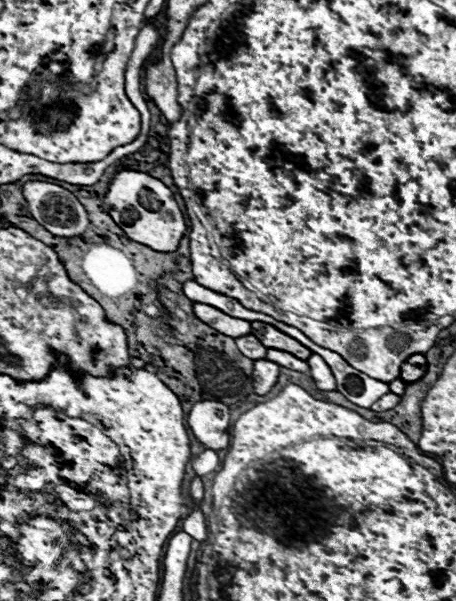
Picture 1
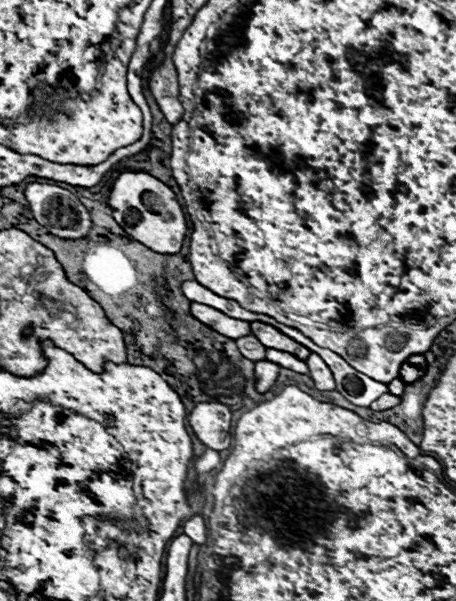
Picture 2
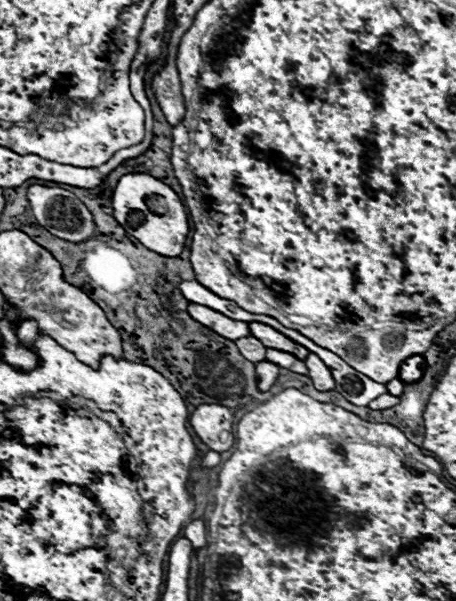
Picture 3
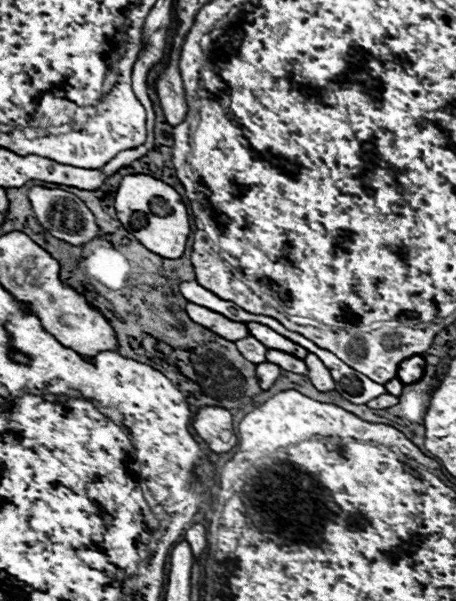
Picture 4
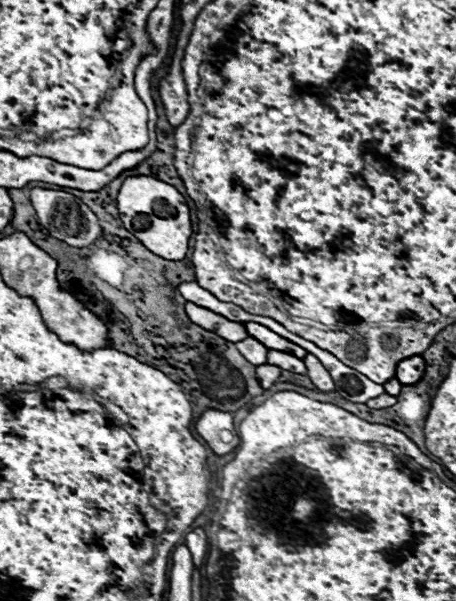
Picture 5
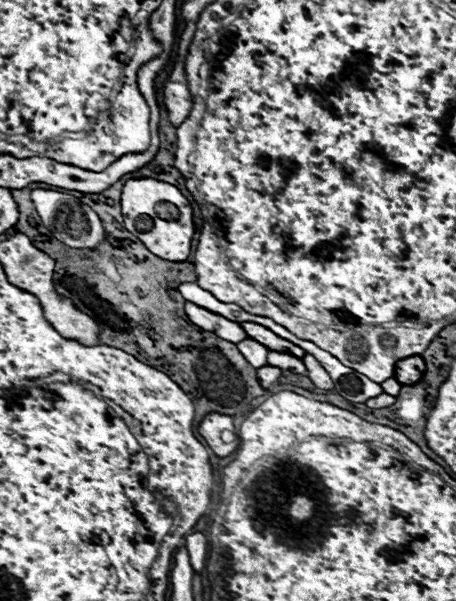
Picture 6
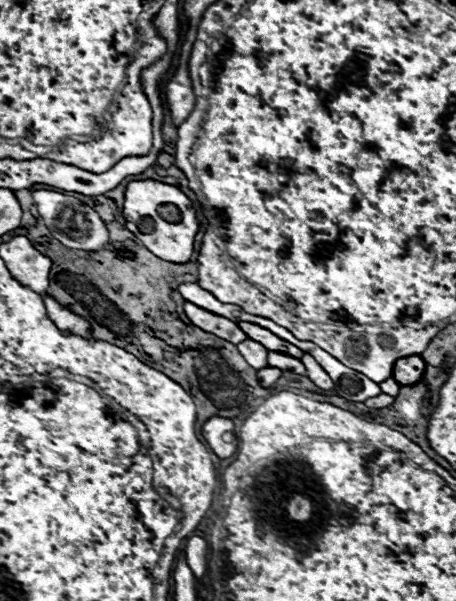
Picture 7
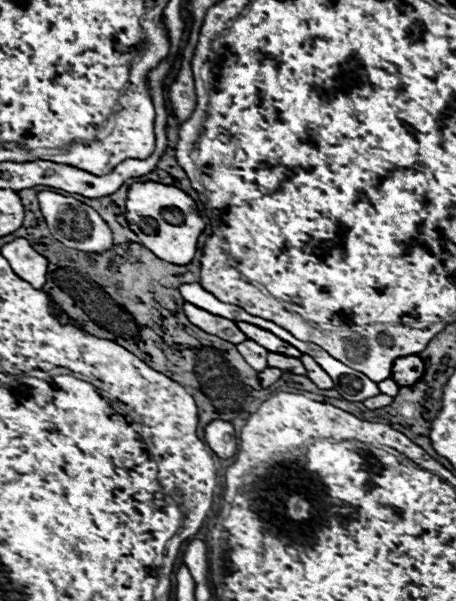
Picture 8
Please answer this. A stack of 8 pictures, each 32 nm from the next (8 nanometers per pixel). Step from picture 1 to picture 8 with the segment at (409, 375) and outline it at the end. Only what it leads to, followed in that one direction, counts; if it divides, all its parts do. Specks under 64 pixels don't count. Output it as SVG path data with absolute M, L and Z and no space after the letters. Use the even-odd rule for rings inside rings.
M420 356L412 358L396 358L392 366L392 378L400 386L412 386L416 384L424 374L424 362Z

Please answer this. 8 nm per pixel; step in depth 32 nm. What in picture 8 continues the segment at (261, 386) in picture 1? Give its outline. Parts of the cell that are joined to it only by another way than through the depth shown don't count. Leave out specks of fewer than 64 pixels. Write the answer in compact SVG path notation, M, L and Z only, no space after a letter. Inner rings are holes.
M266 368L266 370L260 372L260 384L262 384L264 388L268 388L268 386L272 386L276 380L280 380L280 376L282 376L282 370L278 370L278 368Z

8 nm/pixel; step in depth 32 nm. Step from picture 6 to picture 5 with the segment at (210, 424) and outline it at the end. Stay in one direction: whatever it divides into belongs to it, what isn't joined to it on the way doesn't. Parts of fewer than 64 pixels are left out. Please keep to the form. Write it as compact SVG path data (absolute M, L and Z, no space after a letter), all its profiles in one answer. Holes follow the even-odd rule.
M204 410L200 414L200 418L196 420L196 432L206 440L210 450L214 454L218 454L218 456L228 454L228 452L232 452L238 446L236 434L234 434L234 438L230 442L222 442L222 438L220 438L222 430L234 432L234 424L232 424L232 414L230 412Z

